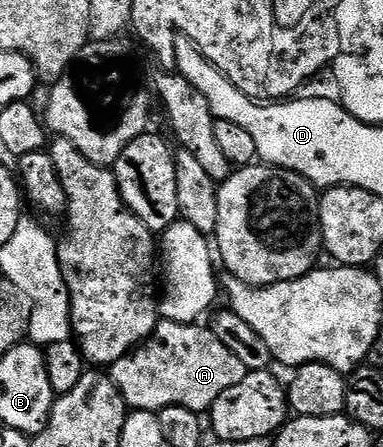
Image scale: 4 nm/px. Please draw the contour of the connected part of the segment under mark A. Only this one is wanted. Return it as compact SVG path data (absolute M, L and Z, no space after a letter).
M158 320L157 329L149 340L132 349L127 355L123 355L123 359L108 366L109 378L113 380L115 387L119 387L126 406L130 410L146 409L148 413L157 413L167 407L182 405L184 409L190 409L192 413L201 415L212 409L215 399L219 399L223 391L235 387L235 383L243 383L247 372L243 367L243 362L233 352L227 351L223 343L219 343L212 328L205 326L204 329L202 325L201 323L185 325L179 322Z

